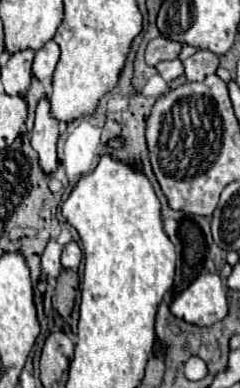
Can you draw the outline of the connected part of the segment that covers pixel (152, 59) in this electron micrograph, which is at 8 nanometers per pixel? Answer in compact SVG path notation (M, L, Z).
M157 37L147 45L145 51L145 61L147 65L157 65L159 61L167 61L167 59L177 59L179 51L181 51L181 43L169 41L165 37Z

